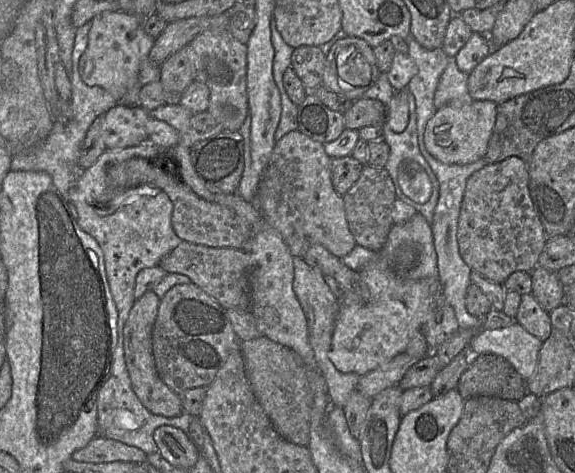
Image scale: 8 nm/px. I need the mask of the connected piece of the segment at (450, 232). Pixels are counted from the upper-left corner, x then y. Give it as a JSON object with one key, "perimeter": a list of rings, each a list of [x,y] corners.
{"perimeter":[[[420,136],[418,145],[420,153],[435,174],[439,184],[439,196],[434,210],[431,229],[437,257],[437,277],[442,288],[442,300],[453,308],[459,328],[480,330],[481,318],[471,315],[466,309],[466,293],[468,286],[471,284],[471,269],[459,253],[457,226],[466,182],[474,172],[486,165],[486,161],[484,158],[481,158],[466,165],[448,165],[441,163],[428,153],[424,144],[424,136]]]}

